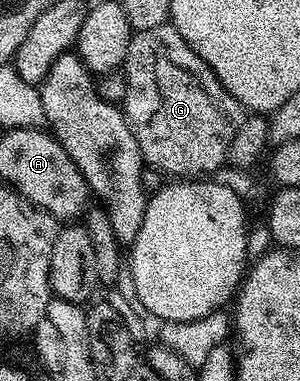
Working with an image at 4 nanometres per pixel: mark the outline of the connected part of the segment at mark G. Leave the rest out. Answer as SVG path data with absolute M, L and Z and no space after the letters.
M171 22L158 25L158 29L142 29L135 32L126 49L122 70L126 77L126 97L122 104L122 110L138 141L138 149L142 149L142 157L147 166L155 168L168 177L208 177L227 164L230 141L234 141L234 133L238 133L238 125L242 125L242 121L246 117L245 108L241 107L240 102L220 84L218 77L210 69L210 65L206 65L206 61L202 61L202 57L198 57L198 53L194 53L194 49L190 49L190 45L186 45L186 41L182 41L182 33L178 33L178 29L174 29Z

